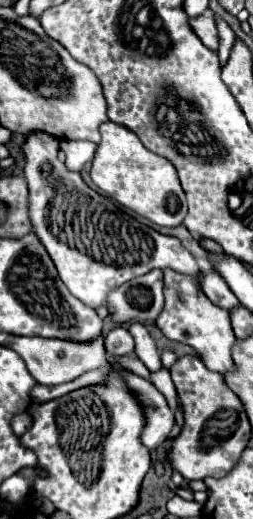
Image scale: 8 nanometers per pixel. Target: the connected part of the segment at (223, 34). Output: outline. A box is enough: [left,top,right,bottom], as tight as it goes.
[214,18,234,64]

